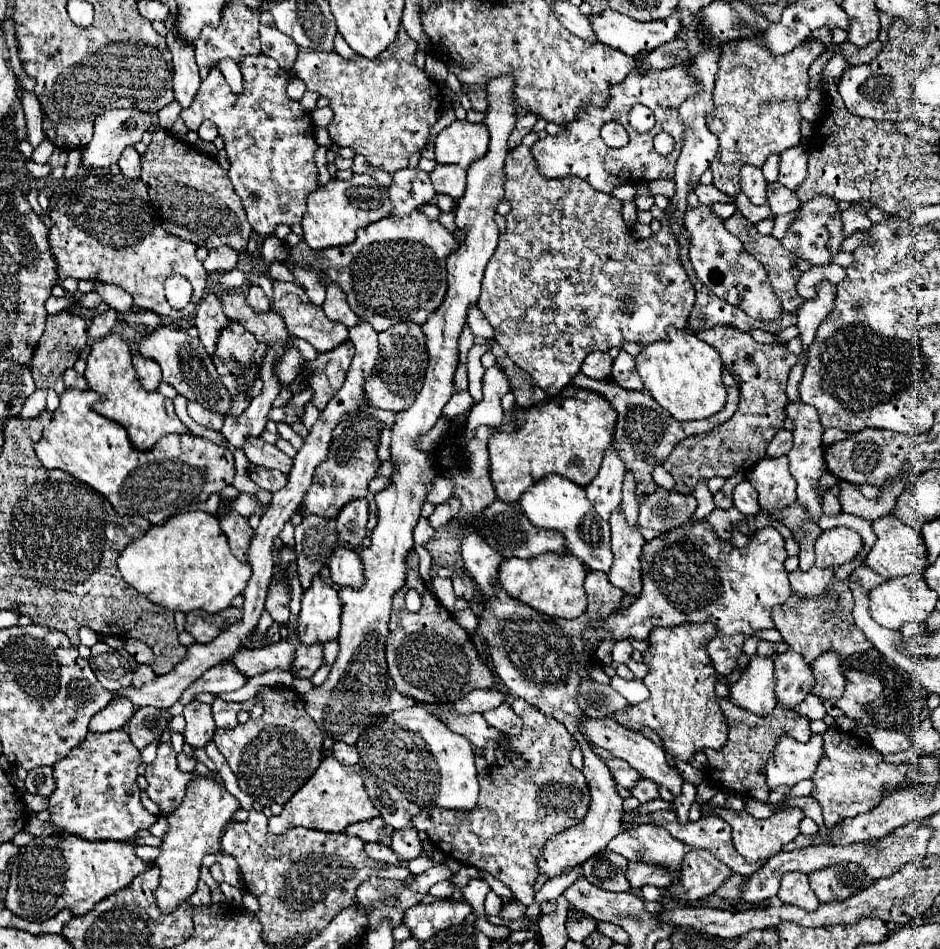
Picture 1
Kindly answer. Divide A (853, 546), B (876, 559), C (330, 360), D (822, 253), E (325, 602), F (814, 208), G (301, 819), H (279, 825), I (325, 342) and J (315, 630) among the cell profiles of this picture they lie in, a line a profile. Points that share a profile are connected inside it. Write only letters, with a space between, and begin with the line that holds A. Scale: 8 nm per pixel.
A
B
C
D F
E J
G H
I

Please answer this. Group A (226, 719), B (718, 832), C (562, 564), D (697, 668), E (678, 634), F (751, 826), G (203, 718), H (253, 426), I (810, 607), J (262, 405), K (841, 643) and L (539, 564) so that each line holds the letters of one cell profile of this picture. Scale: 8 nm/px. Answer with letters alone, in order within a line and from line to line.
A
B
C L
D E
F
G
H J
I K

